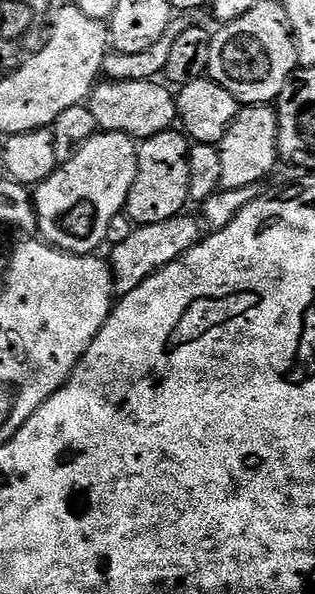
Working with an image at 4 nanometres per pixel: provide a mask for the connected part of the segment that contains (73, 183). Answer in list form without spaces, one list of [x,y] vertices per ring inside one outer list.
[[[98,132],[71,160],[60,163],[47,180],[32,191],[40,237],[68,254],[92,254],[106,245],[111,220],[122,213],[137,175],[139,146],[127,134]]]

